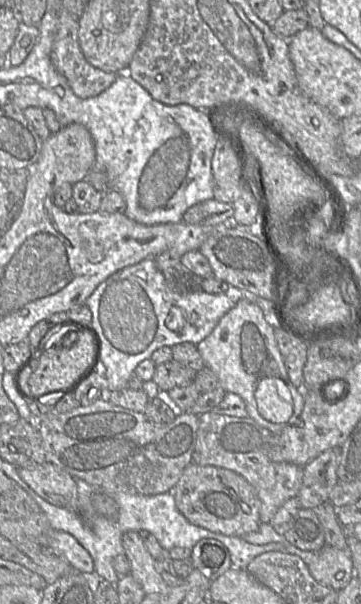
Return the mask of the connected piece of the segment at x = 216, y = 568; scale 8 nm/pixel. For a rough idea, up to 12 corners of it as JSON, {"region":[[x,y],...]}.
{"region":[[202,539],[191,562],[213,582],[231,568],[220,541]]}

